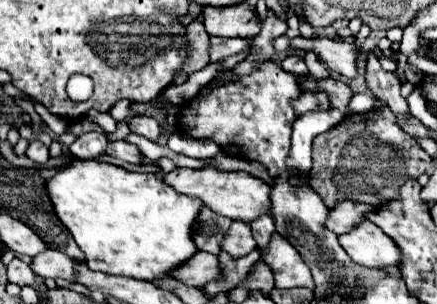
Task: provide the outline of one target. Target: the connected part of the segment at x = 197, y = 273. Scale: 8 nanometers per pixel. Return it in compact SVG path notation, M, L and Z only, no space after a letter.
M199 251L185 265L175 269L173 277L179 279L185 285L191 285L191 287L205 287L207 283L217 281L219 277L223 277L223 269L217 261L217 255Z

